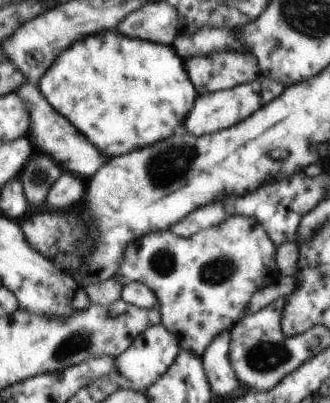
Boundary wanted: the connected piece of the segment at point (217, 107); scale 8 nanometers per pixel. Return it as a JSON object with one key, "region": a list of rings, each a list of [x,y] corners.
{"region":[[[260,75],[258,79],[254,79],[250,83],[244,83],[242,87],[234,87],[230,91],[216,91],[214,95],[202,95],[197,99],[198,103],[194,103],[194,111],[190,111],[190,119],[186,119],[186,131],[190,135],[208,135],[208,133],[212,135],[216,131],[232,127],[232,125],[244,121],[246,117],[250,117],[260,107],[268,105],[282,91],[284,91],[282,83]]]}

